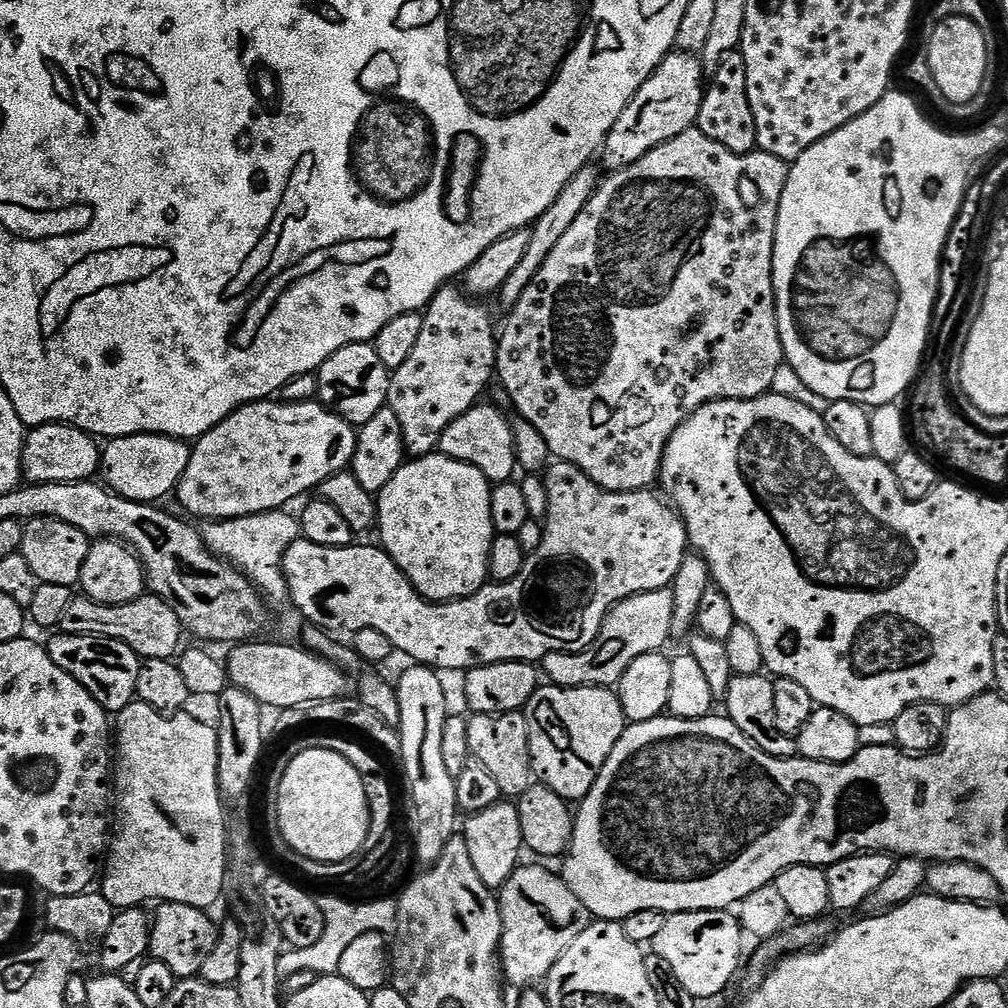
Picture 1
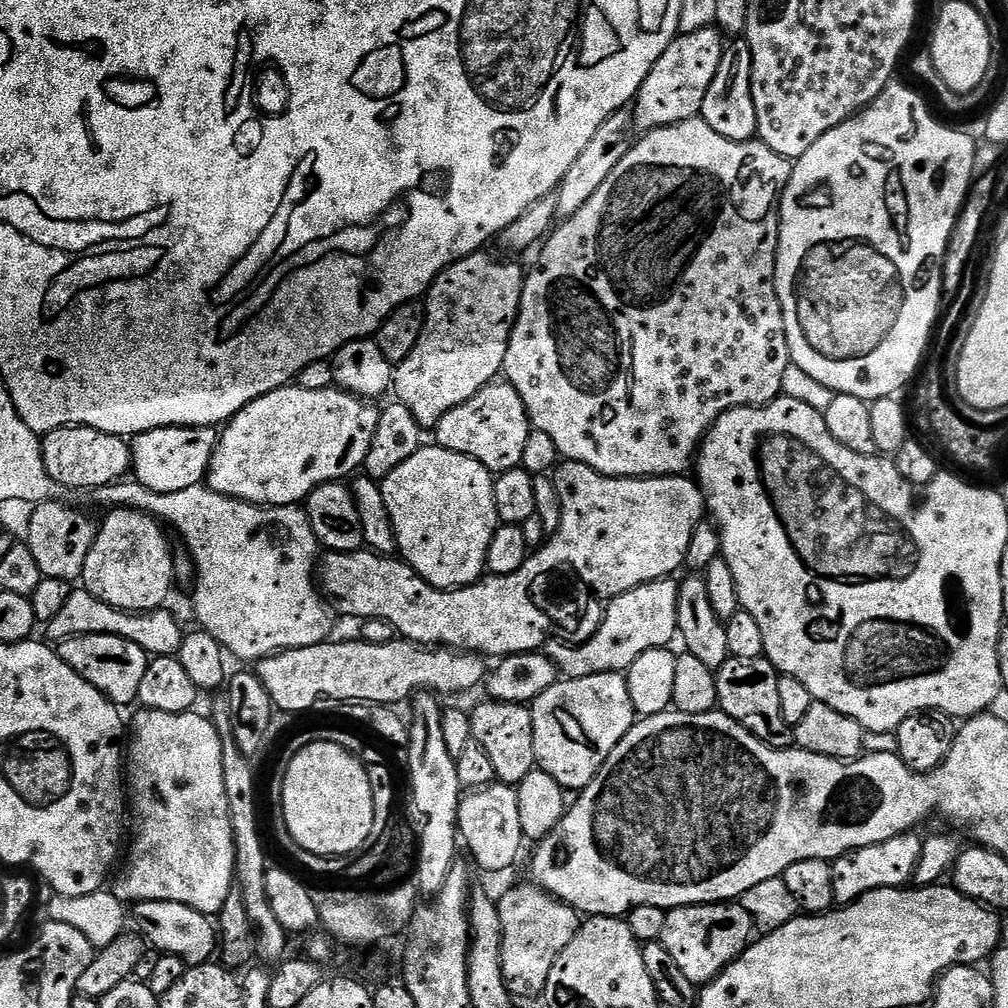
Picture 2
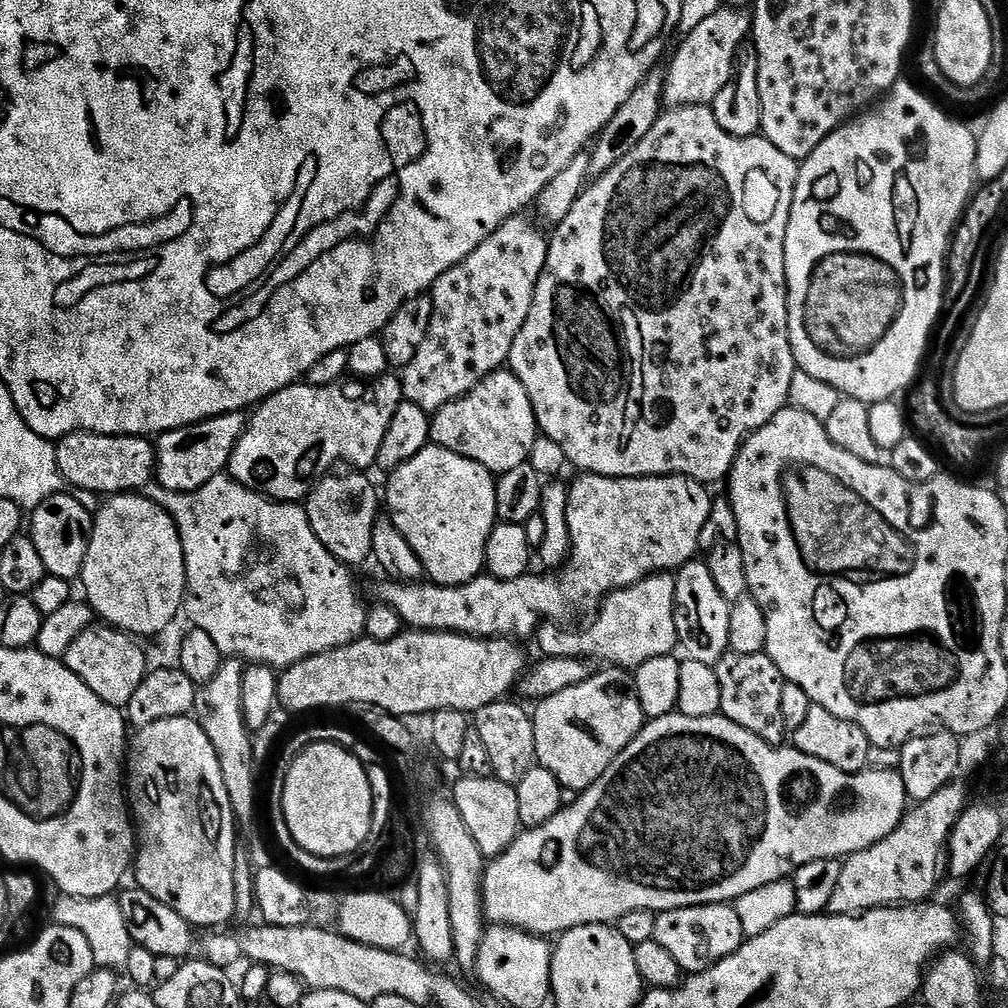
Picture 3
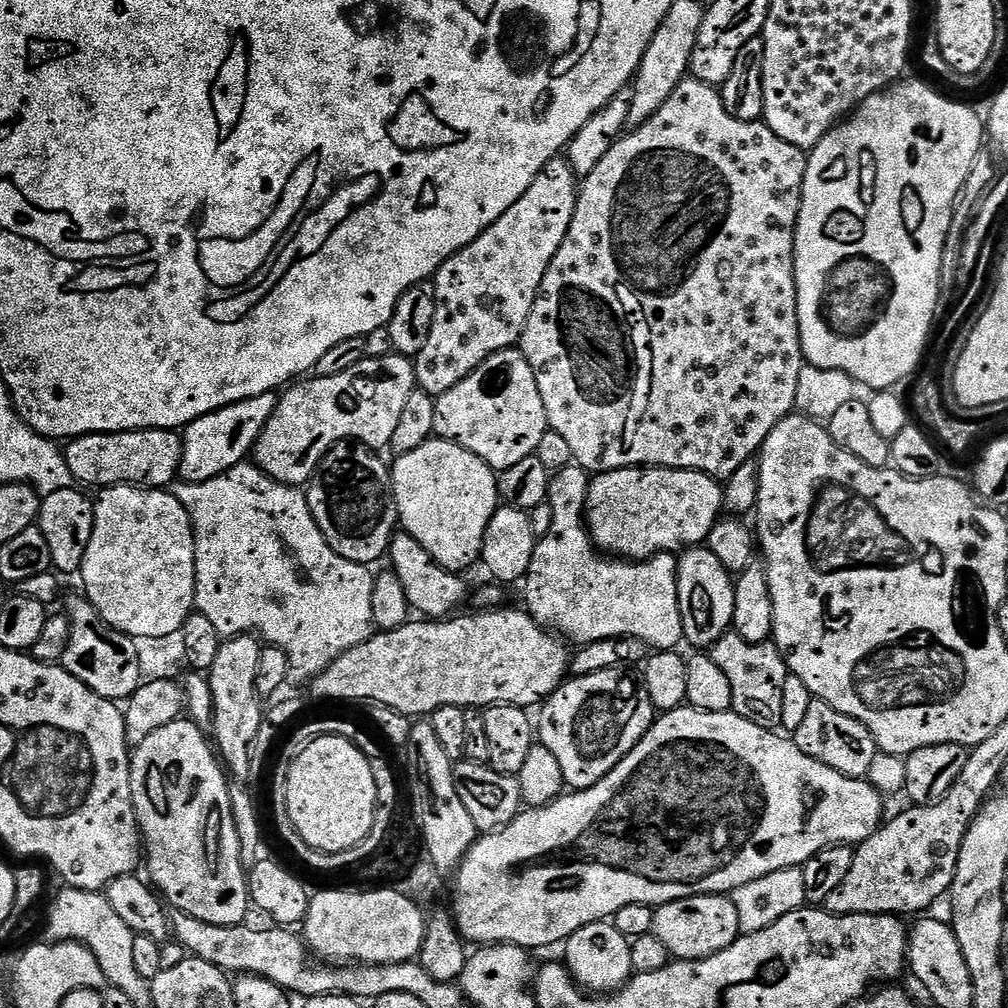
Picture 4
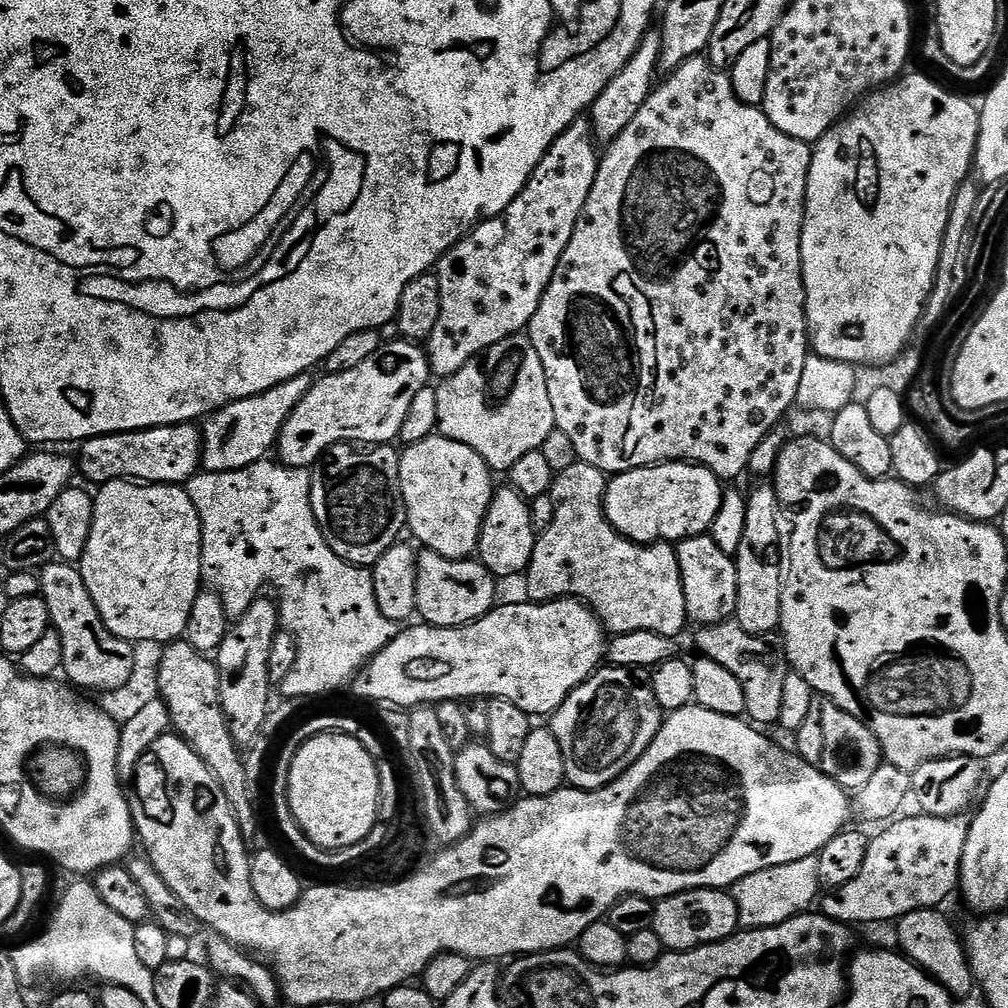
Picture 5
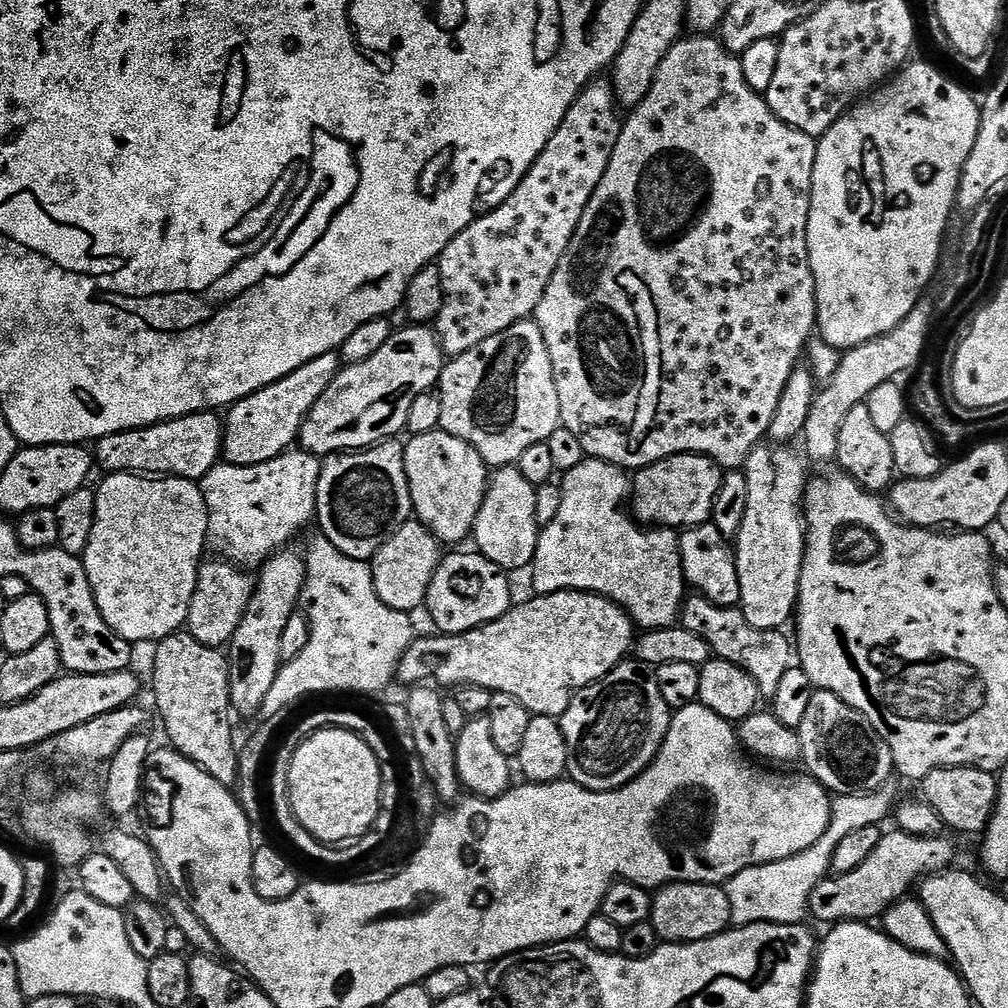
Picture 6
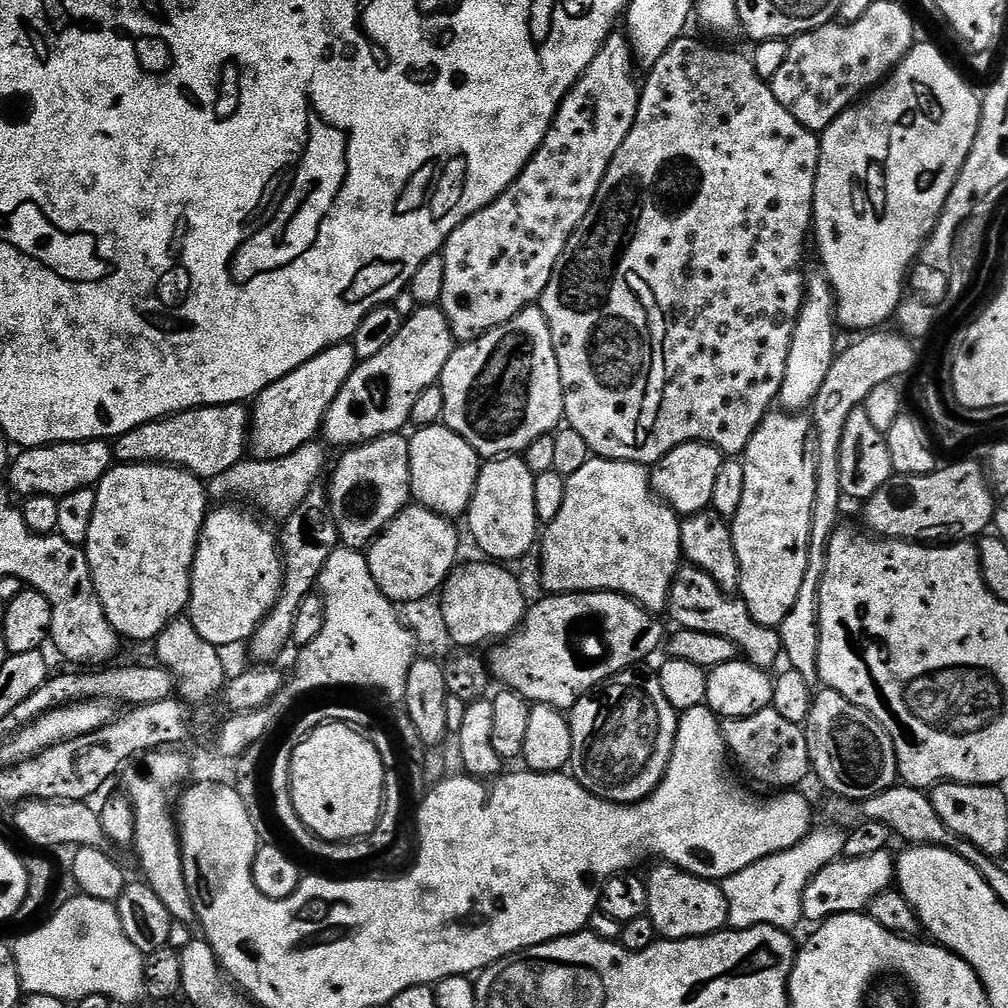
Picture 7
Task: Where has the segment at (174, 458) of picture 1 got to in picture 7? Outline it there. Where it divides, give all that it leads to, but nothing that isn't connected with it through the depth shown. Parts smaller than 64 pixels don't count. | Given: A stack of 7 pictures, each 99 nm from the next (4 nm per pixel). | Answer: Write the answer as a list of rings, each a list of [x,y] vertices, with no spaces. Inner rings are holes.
[[[351,343],[336,344],[310,358],[298,370],[266,386],[250,408],[250,452],[257,460],[277,460],[294,454],[304,444],[313,443],[321,431],[324,415],[342,390],[358,361]]]

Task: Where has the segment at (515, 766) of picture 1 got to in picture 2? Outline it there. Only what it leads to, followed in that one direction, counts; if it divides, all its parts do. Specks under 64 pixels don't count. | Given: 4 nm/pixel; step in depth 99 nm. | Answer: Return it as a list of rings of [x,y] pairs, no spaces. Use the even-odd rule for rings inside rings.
[[[491,698],[485,701],[485,704],[471,709],[472,739],[475,744],[482,746],[482,750],[486,750],[486,755],[494,766],[497,781],[519,786],[522,778],[526,778],[526,774],[530,774],[537,767],[532,709],[526,704],[502,702]]]

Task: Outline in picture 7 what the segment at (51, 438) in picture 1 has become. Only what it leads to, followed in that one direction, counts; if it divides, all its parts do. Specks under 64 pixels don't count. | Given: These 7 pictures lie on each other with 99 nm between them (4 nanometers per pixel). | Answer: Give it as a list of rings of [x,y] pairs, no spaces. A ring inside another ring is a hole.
[[[243,403],[192,408],[163,420],[151,420],[115,437],[114,456],[121,464],[167,464],[185,468],[205,482],[245,459],[250,448],[250,412]]]

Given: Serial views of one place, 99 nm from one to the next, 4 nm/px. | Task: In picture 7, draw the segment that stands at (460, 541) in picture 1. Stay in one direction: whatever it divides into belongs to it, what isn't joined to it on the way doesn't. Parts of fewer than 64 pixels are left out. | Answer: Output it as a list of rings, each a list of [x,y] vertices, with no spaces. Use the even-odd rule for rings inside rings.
[[[442,422],[416,428],[413,433],[408,440],[411,499],[440,516],[463,517],[472,501],[482,458],[472,449],[470,442],[466,442],[466,438],[462,438]]]

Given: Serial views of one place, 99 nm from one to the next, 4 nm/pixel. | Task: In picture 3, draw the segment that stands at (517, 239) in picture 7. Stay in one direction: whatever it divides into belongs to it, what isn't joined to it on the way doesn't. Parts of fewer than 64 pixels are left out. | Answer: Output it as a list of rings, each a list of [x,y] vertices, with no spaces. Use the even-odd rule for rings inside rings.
[[[517,214],[507,220],[486,242],[482,242],[462,262],[455,264],[446,274],[436,279],[430,289],[432,297],[432,317],[430,330],[426,330],[426,339],[418,346],[418,354],[414,354],[414,362],[402,369],[404,398],[414,402],[414,406],[422,406],[422,410],[434,414],[442,406],[465,396],[470,389],[492,372],[499,372],[508,363],[508,355],[514,346],[514,338],[518,330],[522,330],[522,322],[526,322],[526,314],[530,314],[530,306],[534,302],[534,290],[538,286],[538,278],[546,266],[549,237],[539,232],[535,223],[523,220]]]

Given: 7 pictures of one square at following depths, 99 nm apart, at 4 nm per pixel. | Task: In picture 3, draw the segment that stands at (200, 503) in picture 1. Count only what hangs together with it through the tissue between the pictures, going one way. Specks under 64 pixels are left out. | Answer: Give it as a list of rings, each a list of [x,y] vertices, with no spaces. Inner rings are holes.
[[[396,374],[363,382],[348,378],[326,386],[297,382],[267,396],[251,413],[242,438],[238,438],[230,454],[227,475],[255,492],[264,493],[269,500],[300,502],[321,478],[335,469],[332,467],[343,456],[352,460],[353,469],[373,467],[390,418],[394,418],[394,410],[405,399],[401,377],[392,375]]]

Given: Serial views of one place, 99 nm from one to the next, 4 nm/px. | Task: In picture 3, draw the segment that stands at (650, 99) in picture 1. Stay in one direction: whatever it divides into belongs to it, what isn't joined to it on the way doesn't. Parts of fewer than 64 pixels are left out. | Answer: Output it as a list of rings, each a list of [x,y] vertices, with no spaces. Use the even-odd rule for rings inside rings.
[[[720,7],[700,25],[694,26],[676,48],[664,72],[664,101],[668,106],[682,104],[711,105],[712,99],[730,82],[734,58],[741,44],[749,39],[752,30],[751,11],[743,8]]]

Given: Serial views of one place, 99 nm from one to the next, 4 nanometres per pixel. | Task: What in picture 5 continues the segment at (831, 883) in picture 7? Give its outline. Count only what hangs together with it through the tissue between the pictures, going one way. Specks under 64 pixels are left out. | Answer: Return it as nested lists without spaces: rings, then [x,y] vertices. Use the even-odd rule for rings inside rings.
[[[901,815],[881,830],[877,836],[873,835],[868,841],[866,862],[862,862],[862,870],[846,882],[846,886],[825,891],[819,897],[818,908],[831,920],[838,920],[841,924],[855,926],[855,924],[884,924],[887,920],[899,922],[906,914],[919,908],[941,907],[940,903],[951,892],[957,891],[960,883],[960,867],[962,866],[962,850],[966,850],[966,834],[972,825],[967,815],[958,816],[916,816]]]

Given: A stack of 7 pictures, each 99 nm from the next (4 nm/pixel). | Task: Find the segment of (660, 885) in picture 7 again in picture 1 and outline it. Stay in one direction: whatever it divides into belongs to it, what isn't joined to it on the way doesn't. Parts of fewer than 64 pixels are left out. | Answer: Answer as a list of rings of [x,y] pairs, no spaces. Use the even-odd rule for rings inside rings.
[[[728,910],[705,912],[674,912],[666,915],[666,922],[658,938],[651,942],[651,951],[670,965],[678,982],[690,990],[697,1002],[720,996],[740,968],[740,951],[744,948],[745,933],[739,919]]]

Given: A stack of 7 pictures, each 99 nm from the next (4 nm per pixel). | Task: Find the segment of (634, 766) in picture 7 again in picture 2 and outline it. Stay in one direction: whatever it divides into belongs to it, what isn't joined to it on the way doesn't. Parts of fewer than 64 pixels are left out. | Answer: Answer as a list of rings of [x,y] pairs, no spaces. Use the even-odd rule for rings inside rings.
[[[603,672],[577,680],[557,679],[556,684],[533,700],[530,707],[534,718],[534,754],[539,771],[550,774],[550,778],[557,780],[566,790],[583,790],[596,777],[598,770],[602,770],[614,746],[626,738],[638,719],[630,702],[627,679],[619,672]]]

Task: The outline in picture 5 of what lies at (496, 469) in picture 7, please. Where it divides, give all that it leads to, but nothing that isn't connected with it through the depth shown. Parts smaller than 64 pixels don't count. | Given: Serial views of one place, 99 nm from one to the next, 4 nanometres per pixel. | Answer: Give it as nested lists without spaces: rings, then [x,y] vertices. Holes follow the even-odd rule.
[[[511,486],[497,487],[492,494],[492,501],[484,515],[480,531],[478,559],[491,570],[497,578],[516,576],[527,573],[528,563],[532,561],[538,533],[532,525],[532,509],[529,501]]]

